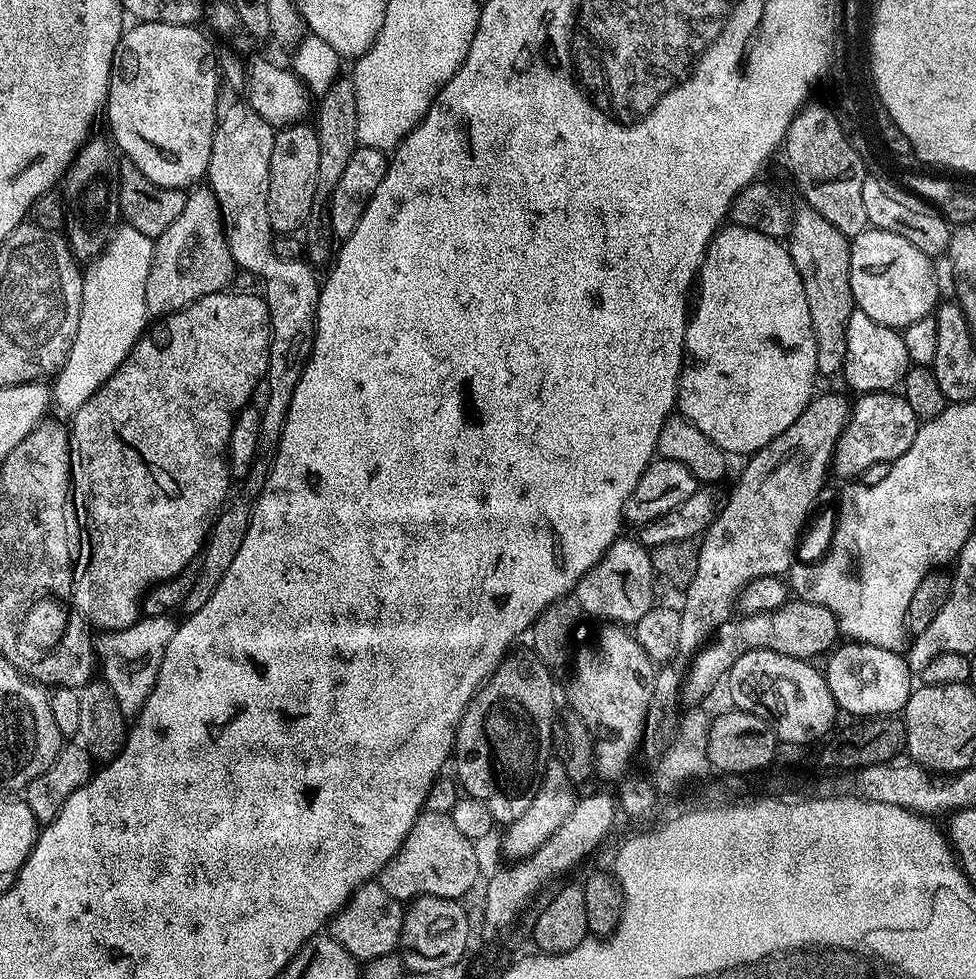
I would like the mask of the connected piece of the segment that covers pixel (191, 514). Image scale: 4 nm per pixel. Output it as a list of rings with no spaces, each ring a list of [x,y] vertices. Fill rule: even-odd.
[[[225,290],[203,296],[171,313],[167,318],[155,321],[141,336],[139,342],[132,348],[132,352],[124,359],[124,365],[104,383],[95,394],[77,410],[80,420],[76,420],[76,436],[80,436],[80,456],[78,464],[84,467],[83,479],[90,491],[90,518],[98,529],[96,556],[94,566],[80,579],[80,591],[74,595],[74,605],[84,616],[96,620],[97,629],[115,630],[117,628],[131,628],[142,612],[142,595],[153,584],[162,580],[174,578],[190,561],[201,555],[202,549],[209,539],[212,522],[220,511],[230,491],[230,469],[228,467],[228,439],[236,414],[249,403],[252,391],[261,387],[262,381],[268,374],[268,347],[272,341],[272,323],[268,307],[263,295],[252,290]]]

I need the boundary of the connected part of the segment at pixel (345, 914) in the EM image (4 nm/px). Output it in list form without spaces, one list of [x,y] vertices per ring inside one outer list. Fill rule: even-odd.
[[[378,882],[363,884],[348,899],[343,910],[330,921],[330,935],[358,962],[369,962],[382,955],[390,955],[400,948],[406,908],[401,901],[390,898]]]

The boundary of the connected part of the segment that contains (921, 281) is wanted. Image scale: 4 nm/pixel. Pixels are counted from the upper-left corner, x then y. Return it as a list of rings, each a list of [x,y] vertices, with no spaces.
[[[869,226],[862,234],[851,237],[850,243],[852,303],[862,314],[870,314],[882,326],[903,330],[937,307],[933,261],[914,242],[906,242],[906,238],[890,234],[890,230]]]

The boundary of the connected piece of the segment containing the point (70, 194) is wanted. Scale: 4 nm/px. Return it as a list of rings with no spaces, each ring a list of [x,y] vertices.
[[[107,135],[84,141],[62,177],[65,214],[63,231],[72,255],[80,262],[92,262],[108,247],[109,240],[122,220],[120,211],[121,153]]]

